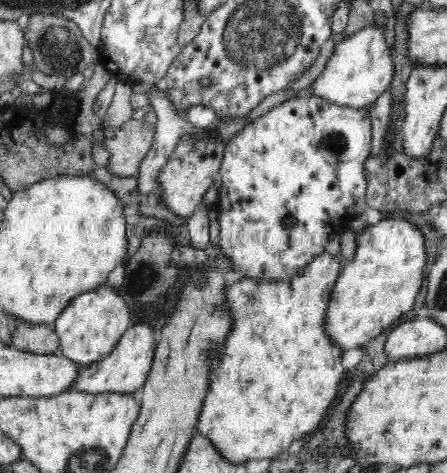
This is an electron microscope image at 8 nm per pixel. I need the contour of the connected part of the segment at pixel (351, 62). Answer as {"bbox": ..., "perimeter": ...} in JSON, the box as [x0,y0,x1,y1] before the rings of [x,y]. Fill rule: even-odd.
{"bbox":[312,25,394,109],"perimeter":[[[370,25],[344,37],[334,46],[324,70],[312,82],[313,94],[320,95],[340,106],[366,109],[386,92],[394,80],[394,47],[390,46],[386,29]]]}

